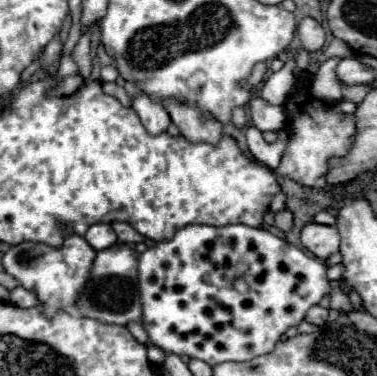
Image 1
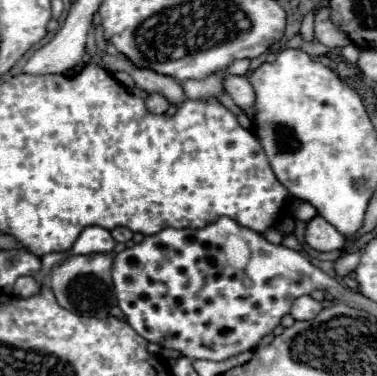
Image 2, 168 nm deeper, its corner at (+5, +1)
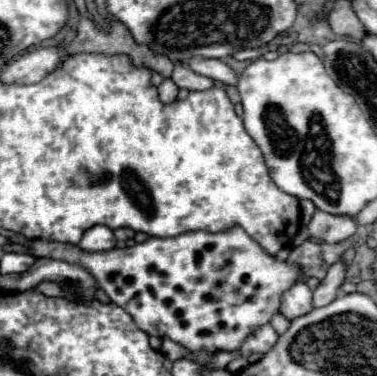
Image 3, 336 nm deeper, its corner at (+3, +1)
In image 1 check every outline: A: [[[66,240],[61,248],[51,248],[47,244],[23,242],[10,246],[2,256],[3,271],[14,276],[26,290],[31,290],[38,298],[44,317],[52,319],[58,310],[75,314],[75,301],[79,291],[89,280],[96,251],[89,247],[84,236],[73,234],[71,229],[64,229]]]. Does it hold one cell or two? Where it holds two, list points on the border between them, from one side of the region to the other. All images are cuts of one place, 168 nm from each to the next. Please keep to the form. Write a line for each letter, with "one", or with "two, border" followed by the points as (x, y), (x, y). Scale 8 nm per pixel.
A: one

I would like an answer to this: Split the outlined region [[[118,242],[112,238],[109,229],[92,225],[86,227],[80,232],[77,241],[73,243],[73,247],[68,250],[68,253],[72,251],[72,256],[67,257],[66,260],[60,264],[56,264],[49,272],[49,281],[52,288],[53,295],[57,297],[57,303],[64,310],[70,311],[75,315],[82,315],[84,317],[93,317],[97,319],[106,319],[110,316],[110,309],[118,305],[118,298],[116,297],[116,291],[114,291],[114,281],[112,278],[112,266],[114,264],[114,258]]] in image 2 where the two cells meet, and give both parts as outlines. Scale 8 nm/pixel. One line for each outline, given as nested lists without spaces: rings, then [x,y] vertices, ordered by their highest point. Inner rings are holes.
[[[92,225],[86,227],[80,232],[77,241],[73,243],[73,247],[68,250],[68,253],[72,251],[74,255],[89,255],[89,254],[108,254],[116,251],[118,242],[112,238],[109,229]]]
[[[115,253],[74,255],[67,257],[60,264],[56,264],[49,272],[49,281],[53,295],[57,297],[57,303],[64,310],[75,315],[106,319],[110,316],[110,309],[118,305],[114,281],[112,278],[112,266]]]

